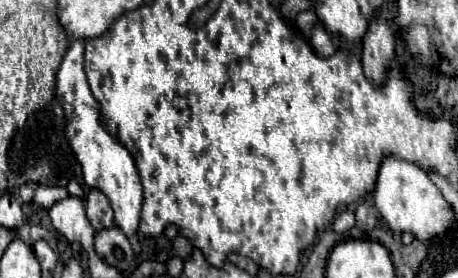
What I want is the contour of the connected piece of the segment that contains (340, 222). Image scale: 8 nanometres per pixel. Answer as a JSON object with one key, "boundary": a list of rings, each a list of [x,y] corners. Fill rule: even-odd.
{"boundary":[[[342,210],[342,212],[334,218],[334,230],[336,230],[338,234],[346,234],[352,226],[354,226],[354,212],[352,212],[352,210]]]}

